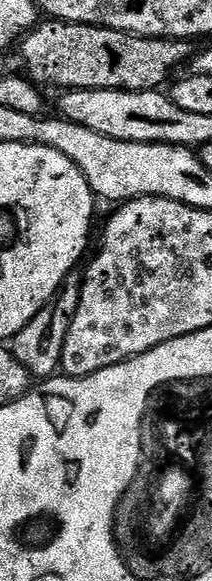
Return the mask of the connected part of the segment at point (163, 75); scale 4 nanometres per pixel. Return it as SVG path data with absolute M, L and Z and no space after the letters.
M53 19L35 25L23 36L20 48L22 61L26 64L25 76L39 87L51 85L57 91L123 89L129 93L161 90L175 76L174 68L185 61L187 64L196 52L189 41L173 41L170 37L138 37L135 33L99 25Z

